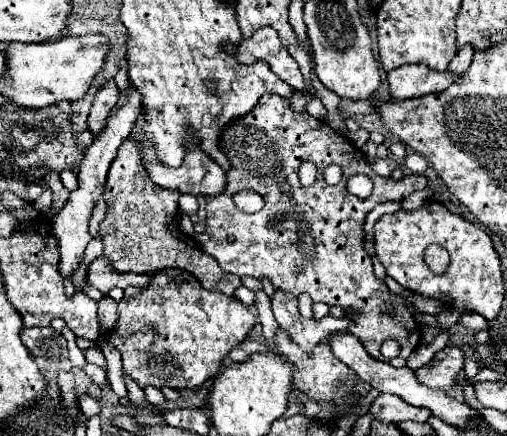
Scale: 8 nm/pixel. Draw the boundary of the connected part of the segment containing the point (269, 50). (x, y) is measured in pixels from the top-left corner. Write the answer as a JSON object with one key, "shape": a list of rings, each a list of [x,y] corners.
{"shape":[[[271,27],[260,28],[247,40],[241,40],[239,46],[229,46],[229,52],[237,56],[243,64],[253,64],[253,62],[267,62],[269,68],[291,88],[301,90],[305,88],[303,84],[303,74],[297,66],[297,62],[291,58],[287,48],[281,44],[279,34]]]}

